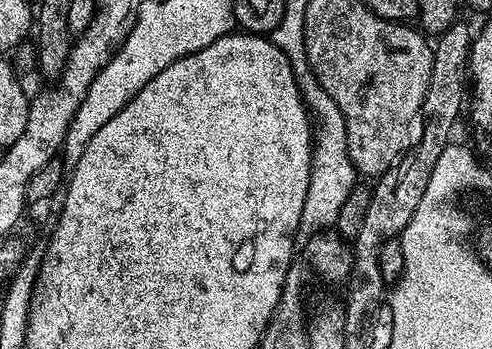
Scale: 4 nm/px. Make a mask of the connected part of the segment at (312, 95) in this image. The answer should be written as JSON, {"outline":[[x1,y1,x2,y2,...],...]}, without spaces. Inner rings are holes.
{"outline":[[284,22,271,34,271,40,285,53,293,69,298,91,313,118,313,146,311,149,311,172,309,189,305,193,305,209,301,209,300,228,307,233,323,233,334,228,338,213,343,208,350,191,357,186,357,172,349,157,349,133,345,129,345,117,333,97,326,93,317,81,316,74,307,63,304,29,300,22]]}

